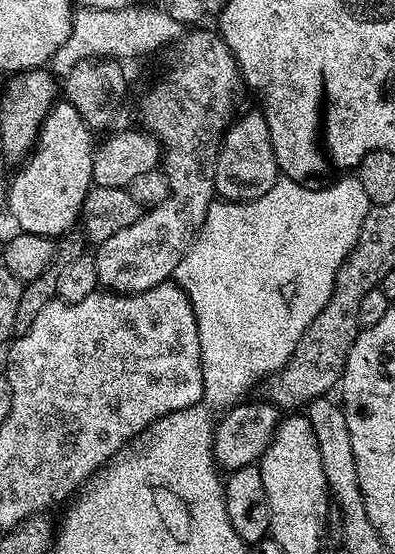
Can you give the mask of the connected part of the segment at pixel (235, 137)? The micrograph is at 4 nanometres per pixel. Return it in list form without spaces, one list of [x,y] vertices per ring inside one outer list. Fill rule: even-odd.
[[[260,110],[238,114],[221,136],[221,150],[217,153],[213,190],[222,200],[244,201],[258,199],[275,185],[279,178],[271,133]]]

